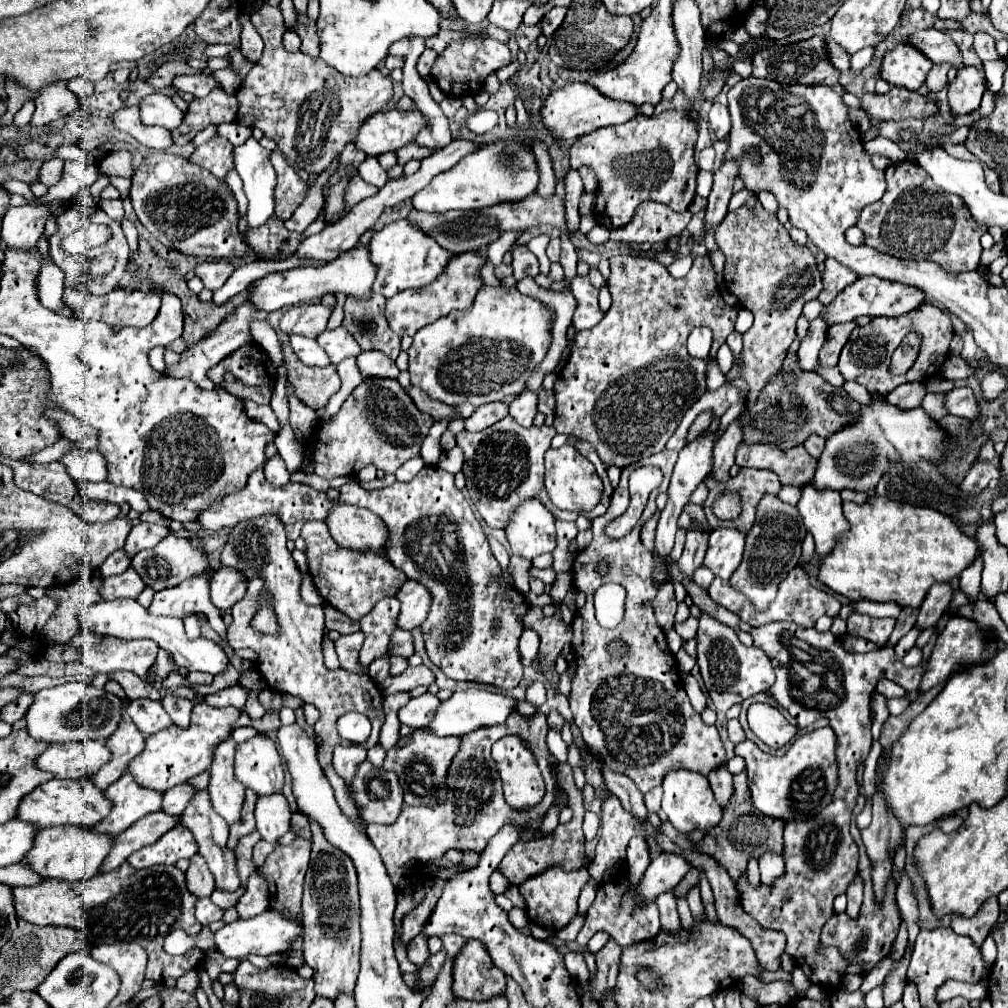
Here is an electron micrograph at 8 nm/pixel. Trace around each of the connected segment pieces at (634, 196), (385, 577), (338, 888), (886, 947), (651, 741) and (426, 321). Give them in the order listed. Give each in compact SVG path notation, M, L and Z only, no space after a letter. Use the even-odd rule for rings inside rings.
M666 111L658 117L638 115L622 125L610 125L596 129L594 133L578 137L570 149L570 167L592 167L598 177L596 205L592 215L606 229L620 229L628 225L636 213L636 207L644 201L664 203L674 211L686 211L696 197L698 165L694 161L694 145L698 137L698 125L690 119L688 111Z
M306 521L302 527L302 537L306 541L304 553L308 561L308 573L320 597L354 621L364 617L380 599L396 597L398 587L402 587L406 581L404 573L390 565L386 557L376 553L356 553L350 549L342 549L330 537L328 525L324 521Z
M310 821L312 825L312 861L306 873L304 883L304 901L302 901L302 921L304 921L304 959L314 969L314 983L316 983L316 995L334 999L338 993L354 993L354 983L360 969L360 925L358 925L358 877L354 863L346 853L340 849L334 849L322 833L322 827L316 821Z
M851 821L850 833L852 833L852 837L854 837L854 841L858 843L858 849L860 849L858 873L864 879L864 903L862 903L862 909L860 909L860 917L856 921L848 919L846 913L834 915L822 929L820 945L822 947L828 947L828 945L838 947L850 963L866 963L866 971L864 973L868 973L880 959L884 959L890 953L890 947L892 947L892 941L896 939L898 927L902 923L902 917L900 917L900 911L896 907L896 897L894 897L896 883L894 883L892 877L890 877L892 891L886 893L886 897L882 899L882 905L878 905L878 901L874 901L874 889L870 885L870 857L866 857L866 847L862 843L862 835L860 835L860 829L856 827L856 821Z
M658 489L650 493L648 505L638 521L638 525L626 537L612 541L604 535L604 525L614 519L614 511L600 515L592 521L592 543L578 553L574 561L574 585L580 591L586 591L588 599L582 609L578 609L572 629L572 647L576 653L576 677L568 695L570 709L576 725L582 731L582 737L590 749L610 765L616 773L630 777L642 793L648 793L652 787L660 785L664 775L676 769L698 771L702 775L726 765L726 749L720 741L720 735L714 725L702 723L700 715L688 701L686 691L680 685L680 675L672 651L668 651L666 635L654 617L654 609L644 607L644 601L652 601L658 593L658 585L650 581L650 569L654 569L654 557L646 551L640 539L642 525L654 515L656 503L654 497ZM600 559L610 559L610 571L606 577L596 573ZM606 581L616 581L628 591L628 609L624 621L616 629L604 629L594 617L592 593L596 587ZM618 637L630 645L628 661L612 661L606 647ZM612 679L632 679L632 681L612 681Z
M476 251L476 253L460 253L454 255L450 259L450 263L446 265L444 273L430 283L428 287L422 289L406 289L400 291L398 295L390 297L386 301L386 319L390 323L390 329L394 333L398 333L400 337L404 335L414 335L418 329L434 323L436 319L448 315L454 309L468 309L476 297L476 293L482 287L482 279L480 279L480 267L484 265L484 257Z

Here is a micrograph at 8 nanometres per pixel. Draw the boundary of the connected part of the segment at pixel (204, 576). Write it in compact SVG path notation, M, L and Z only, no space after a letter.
M206 567L200 573L200 577L190 577L190 581L182 581L182 585L158 591L148 611L152 615L180 617L180 619L188 615L206 615L212 629L220 637L224 637L226 625L218 609L210 601L210 575L212 575L212 569Z

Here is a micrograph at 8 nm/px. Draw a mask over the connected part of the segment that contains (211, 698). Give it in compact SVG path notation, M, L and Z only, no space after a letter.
M232 685L232 687L226 687L218 693L212 693L206 697L206 703L208 705L214 705L214 707L226 707L226 705L234 705L234 707L244 707L246 705L246 699L248 699L250 691L242 685Z

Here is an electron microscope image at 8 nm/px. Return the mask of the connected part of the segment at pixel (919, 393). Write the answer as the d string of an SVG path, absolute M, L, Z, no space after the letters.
M912 381L912 383L898 385L886 399L888 399L888 403L898 405L902 409L914 409L922 403L924 395L926 395L926 383Z

